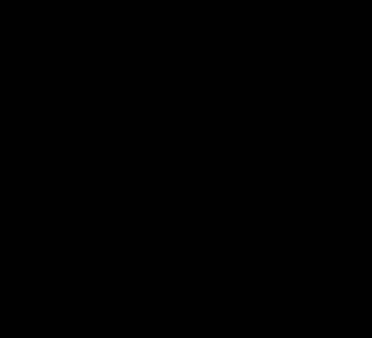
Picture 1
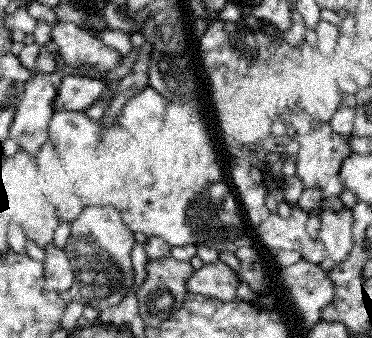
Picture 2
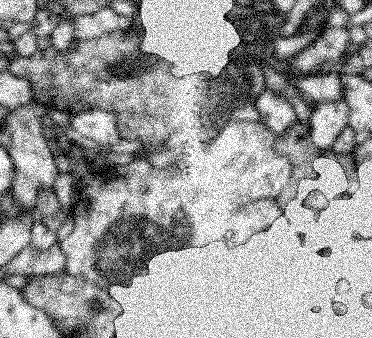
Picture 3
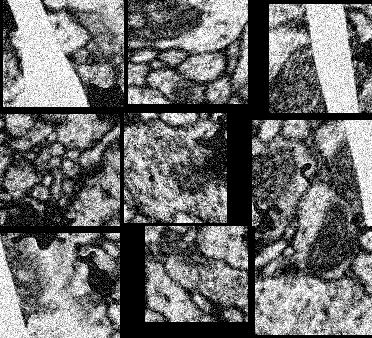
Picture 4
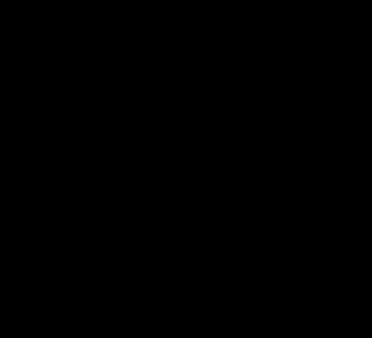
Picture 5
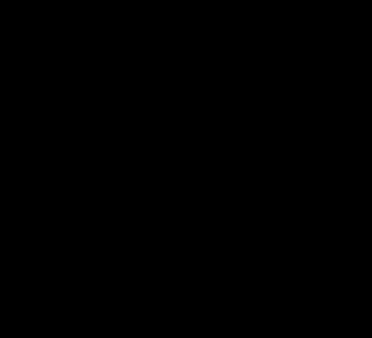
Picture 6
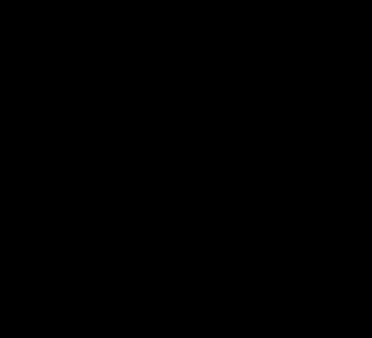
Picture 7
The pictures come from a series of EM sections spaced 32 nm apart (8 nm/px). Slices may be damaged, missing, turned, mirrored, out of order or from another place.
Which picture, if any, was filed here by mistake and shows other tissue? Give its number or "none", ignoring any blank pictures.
none

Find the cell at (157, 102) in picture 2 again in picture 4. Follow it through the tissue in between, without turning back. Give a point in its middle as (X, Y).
(65, 38)

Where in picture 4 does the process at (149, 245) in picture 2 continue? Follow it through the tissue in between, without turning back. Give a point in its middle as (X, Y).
(201, 68)

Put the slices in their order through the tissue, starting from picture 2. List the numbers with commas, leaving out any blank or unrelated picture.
2, 3, 4

